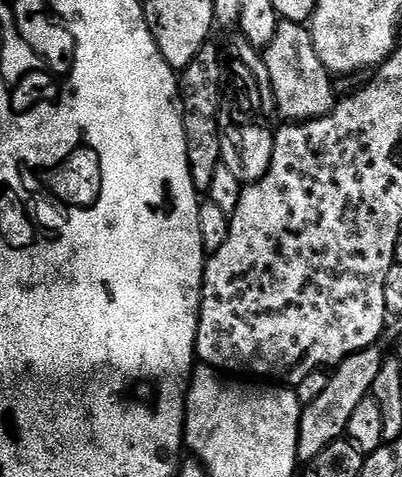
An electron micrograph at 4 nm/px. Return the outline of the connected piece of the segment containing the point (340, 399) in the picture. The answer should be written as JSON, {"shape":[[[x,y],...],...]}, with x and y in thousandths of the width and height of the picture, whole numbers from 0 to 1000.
{"shape":[[[928,725],[863,746],[848,763],[833,765],[818,786],[811,820],[791,834],[791,843],[764,849],[746,866],[746,916],[741,918],[741,958],[749,966],[779,964],[791,950],[811,943],[836,922],[848,920],[866,904],[871,868],[881,868],[891,843],[925,818],[930,790],[940,786],[950,761],[943,727]]]}

